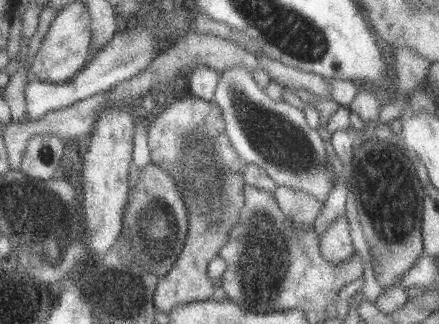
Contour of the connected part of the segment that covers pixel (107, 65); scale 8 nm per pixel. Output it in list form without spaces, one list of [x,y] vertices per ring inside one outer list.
[[[127,28],[115,33],[105,45],[95,52],[95,56],[90,62],[85,63],[79,72],[67,82],[53,84],[29,78],[23,87],[24,119],[37,120],[37,118],[57,109],[68,107],[105,91],[111,91],[121,81],[129,81],[129,79],[137,77],[155,57],[153,49],[155,44],[157,44],[156,32],[153,28]]]

